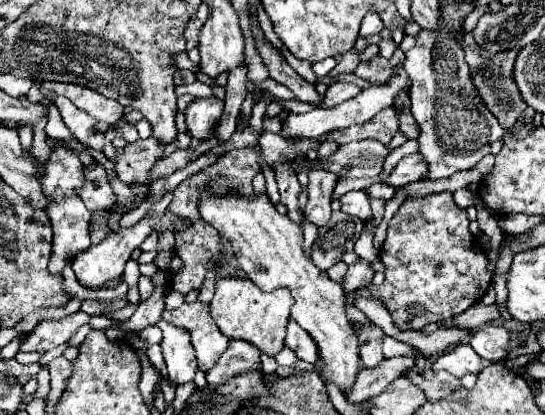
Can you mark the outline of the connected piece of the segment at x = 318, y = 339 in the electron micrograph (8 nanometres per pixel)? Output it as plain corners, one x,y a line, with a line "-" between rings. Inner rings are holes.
206,191
200,199
200,215
232,245
232,251
246,271
248,279
262,291
274,291
278,287
290,289
294,305
290,317
312,337
318,347
318,361
314,363
318,375
326,383
334,383
344,395
354,385
358,371
362,369
358,355
358,337
352,323
346,317
346,295
340,283
334,283
326,273
314,267
312,259
302,253
302,229
280,215
270,203
268,195
256,195
244,199
238,195
214,197

